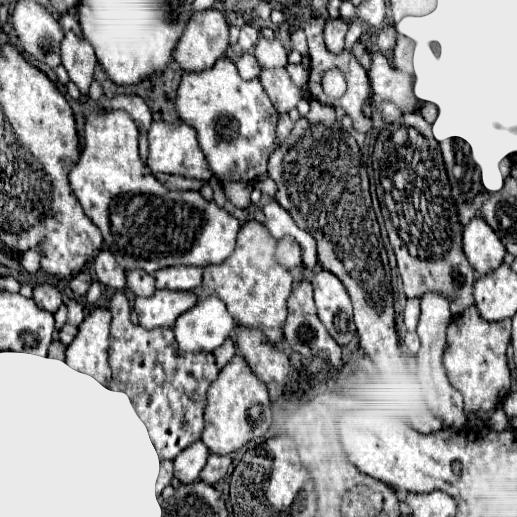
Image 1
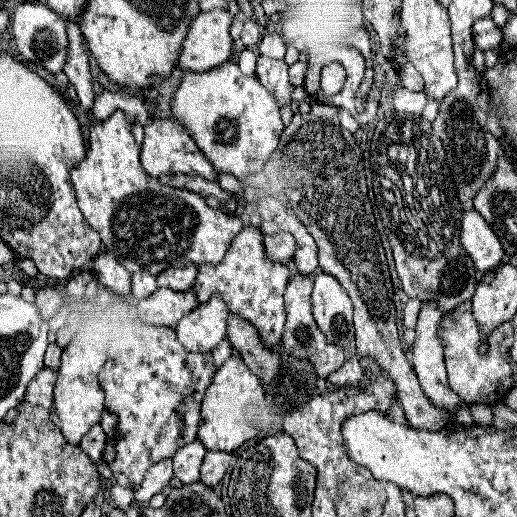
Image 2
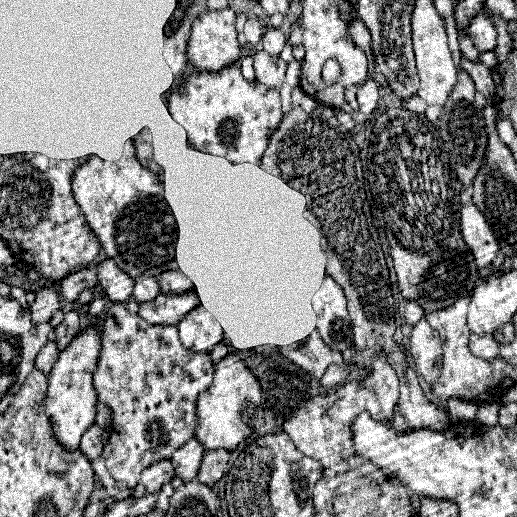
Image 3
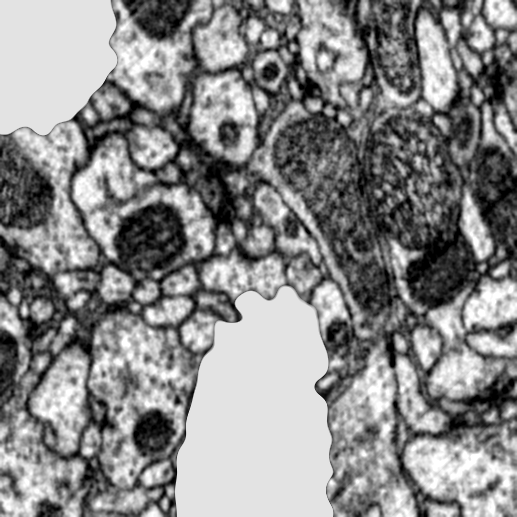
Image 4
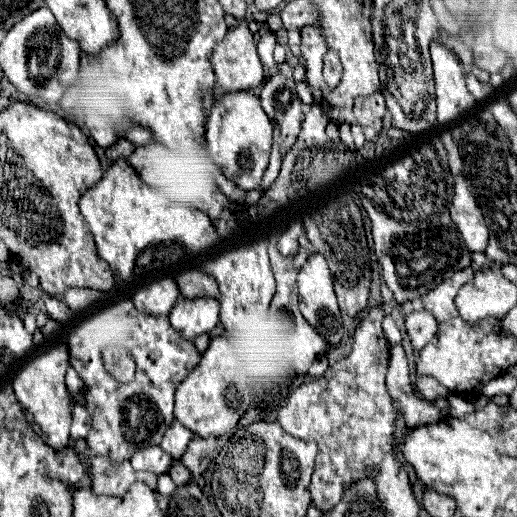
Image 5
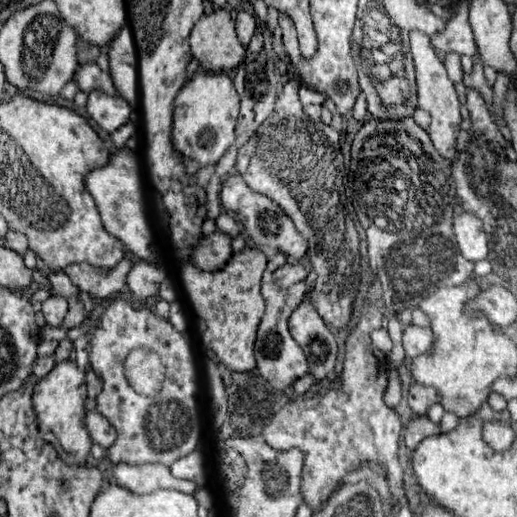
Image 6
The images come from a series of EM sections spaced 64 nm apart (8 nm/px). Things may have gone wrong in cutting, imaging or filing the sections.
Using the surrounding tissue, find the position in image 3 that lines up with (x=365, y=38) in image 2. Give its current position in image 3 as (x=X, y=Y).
(x=365, y=38)

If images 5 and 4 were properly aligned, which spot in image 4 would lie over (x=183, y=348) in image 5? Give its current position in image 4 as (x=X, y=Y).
(x=191, y=361)

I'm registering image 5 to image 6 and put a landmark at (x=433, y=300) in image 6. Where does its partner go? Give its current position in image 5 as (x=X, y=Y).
(x=436, y=288)

